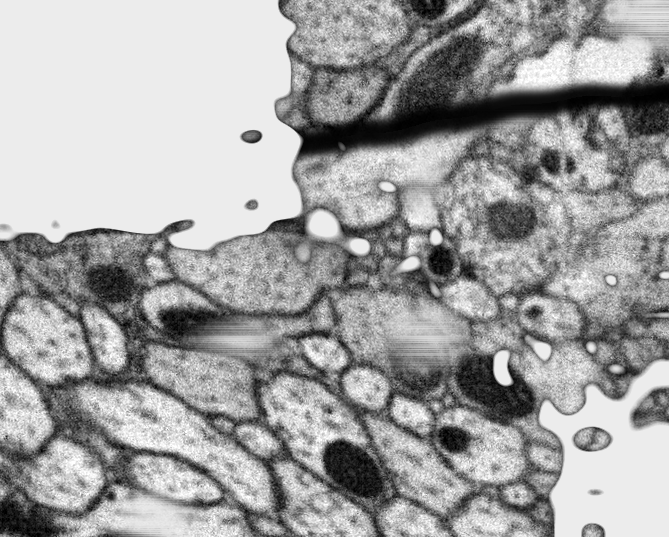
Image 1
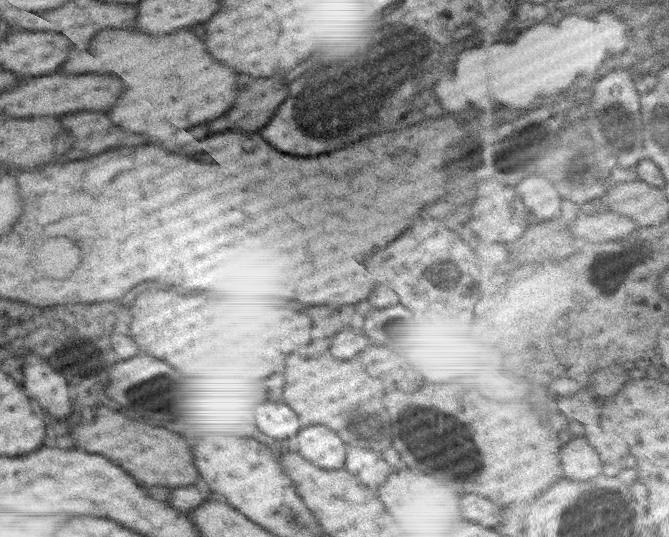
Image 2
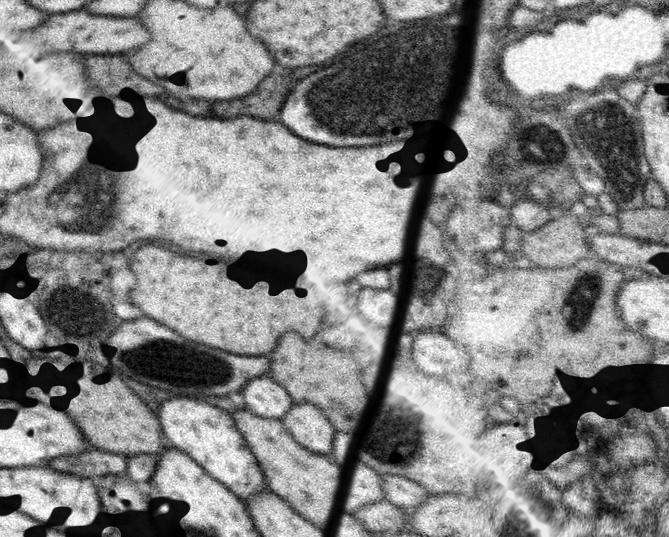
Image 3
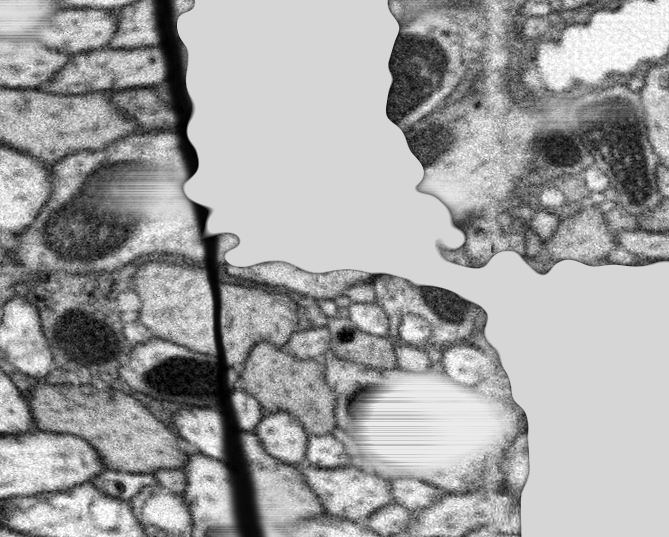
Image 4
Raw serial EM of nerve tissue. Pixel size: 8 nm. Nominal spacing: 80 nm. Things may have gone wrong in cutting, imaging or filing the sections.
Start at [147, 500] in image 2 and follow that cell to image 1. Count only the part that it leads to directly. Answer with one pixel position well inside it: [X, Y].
[137, 416]

